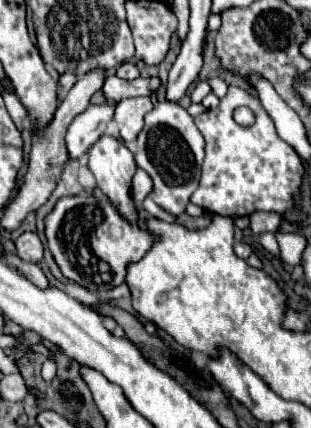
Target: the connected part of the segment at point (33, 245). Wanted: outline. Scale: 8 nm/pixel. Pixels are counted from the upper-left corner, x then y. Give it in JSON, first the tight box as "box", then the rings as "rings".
{"box":[16,232,42,264],"rings":[[[24,232],[22,236],[18,236],[16,240],[16,254],[26,260],[26,262],[34,262],[38,264],[42,260],[42,242],[34,232]]]}

